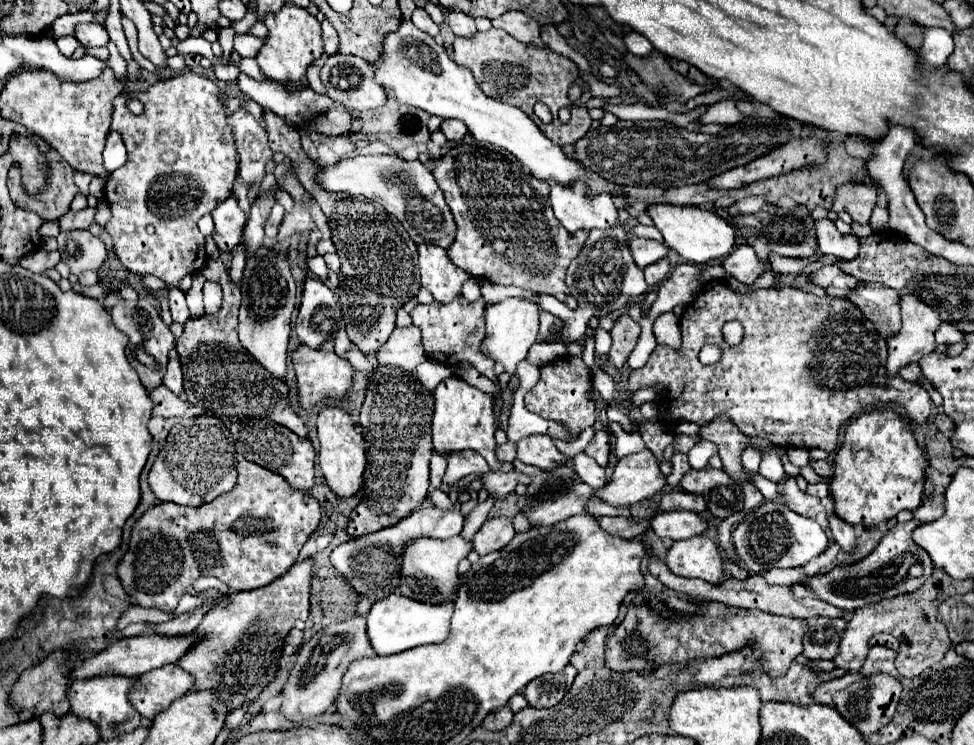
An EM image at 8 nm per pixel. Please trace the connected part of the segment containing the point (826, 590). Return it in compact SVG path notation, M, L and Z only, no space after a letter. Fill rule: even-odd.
M917 520L897 524L881 538L877 548L863 560L855 564L839 564L827 574L817 574L817 576L803 574L799 578L799 584L811 590L817 598L841 610L855 610L855 608L863 608L869 604L877 604L885 598L895 598L901 594L917 592L923 586L923 582L931 578L935 566L931 558L927 556L927 552L911 540L911 532L915 526L919 526ZM879 576L881 576L881 582L879 582Z

